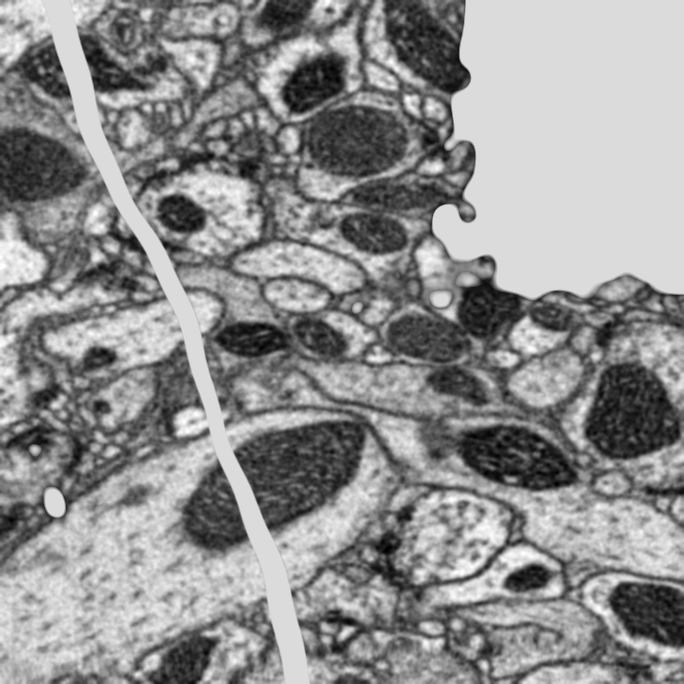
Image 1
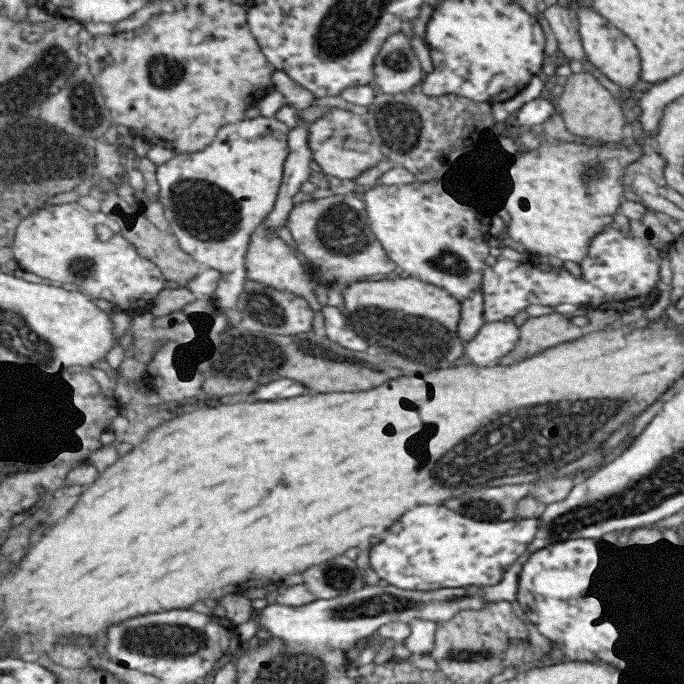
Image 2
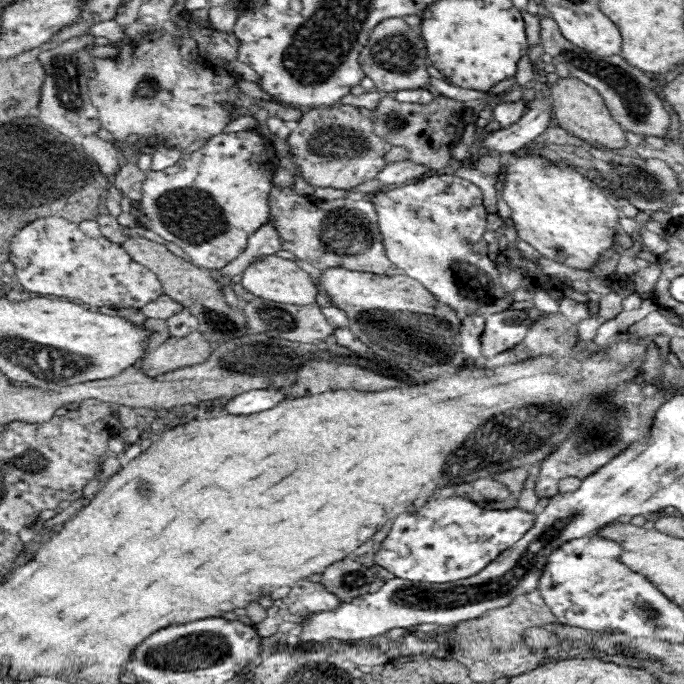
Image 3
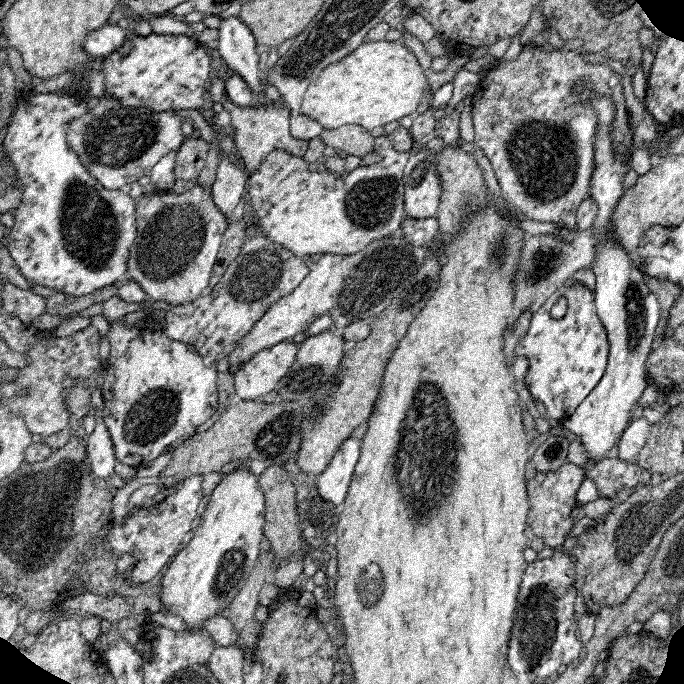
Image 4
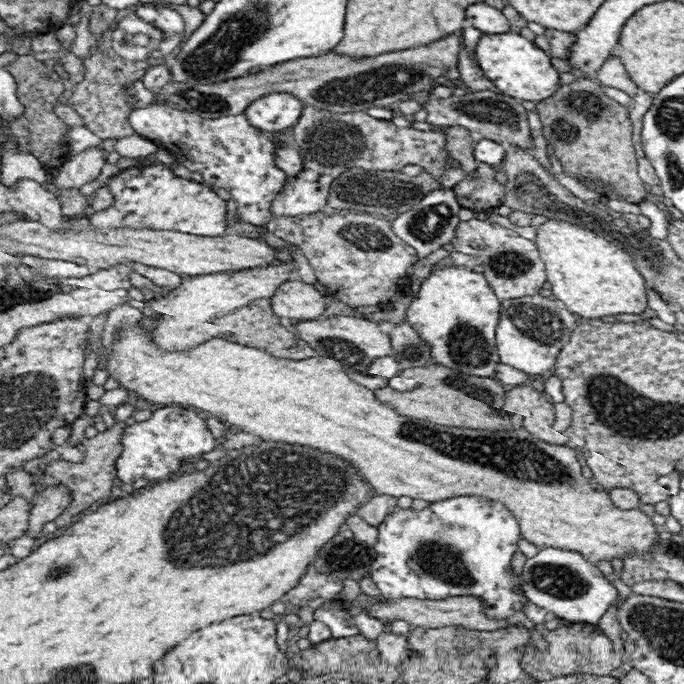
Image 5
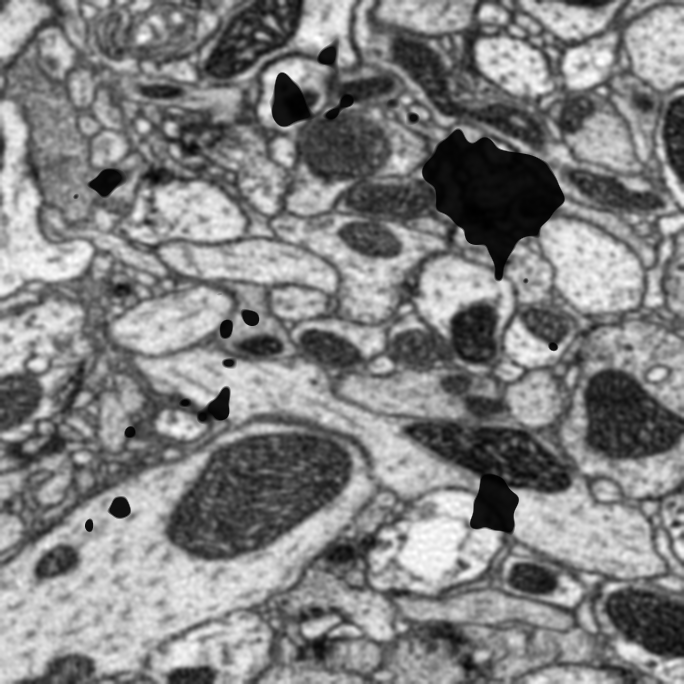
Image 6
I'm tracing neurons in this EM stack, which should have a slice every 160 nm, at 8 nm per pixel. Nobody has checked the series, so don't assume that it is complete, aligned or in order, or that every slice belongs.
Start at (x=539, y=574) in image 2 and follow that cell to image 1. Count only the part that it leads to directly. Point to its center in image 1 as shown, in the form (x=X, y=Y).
(x=656, y=618)

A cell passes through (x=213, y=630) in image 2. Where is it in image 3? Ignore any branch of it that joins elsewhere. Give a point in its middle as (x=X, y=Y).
(x=192, y=658)

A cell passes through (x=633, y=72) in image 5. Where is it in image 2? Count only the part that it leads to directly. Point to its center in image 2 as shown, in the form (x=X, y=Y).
(x=662, y=24)

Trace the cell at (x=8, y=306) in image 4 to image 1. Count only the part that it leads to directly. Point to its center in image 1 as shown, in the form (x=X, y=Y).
(x=200, y=59)

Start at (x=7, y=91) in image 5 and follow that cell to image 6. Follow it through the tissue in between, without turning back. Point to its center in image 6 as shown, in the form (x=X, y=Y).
(x=22, y=255)

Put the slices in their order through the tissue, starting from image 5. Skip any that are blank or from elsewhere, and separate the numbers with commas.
5, 6, 1, 4, 3, 2

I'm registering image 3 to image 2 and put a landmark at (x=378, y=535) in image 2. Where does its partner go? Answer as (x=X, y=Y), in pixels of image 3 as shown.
(x=387, y=533)

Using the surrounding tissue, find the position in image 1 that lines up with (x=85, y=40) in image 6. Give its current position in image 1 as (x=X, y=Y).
(x=96, y=36)

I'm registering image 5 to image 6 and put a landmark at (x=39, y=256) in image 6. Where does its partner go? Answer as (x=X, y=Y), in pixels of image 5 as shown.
(x=28, y=252)

